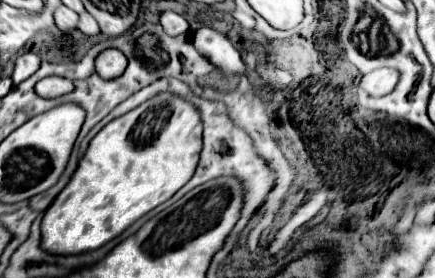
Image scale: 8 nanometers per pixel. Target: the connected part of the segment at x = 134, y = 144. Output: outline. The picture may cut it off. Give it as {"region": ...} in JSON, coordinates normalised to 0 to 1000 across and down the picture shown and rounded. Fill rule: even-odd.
{"region":[[[393,331],[356,338],[301,403],[255,432],[205,511],[163,655],[108,748],[94,806],[103,899],[159,921],[232,892],[329,770],[389,719],[439,647],[453,604],[462,482],[462,403]]]}

